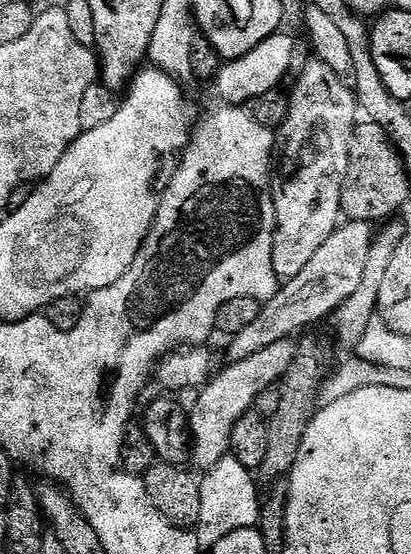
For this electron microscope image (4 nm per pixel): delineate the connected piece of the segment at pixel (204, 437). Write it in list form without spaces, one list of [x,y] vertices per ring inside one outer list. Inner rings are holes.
[[[294,339],[273,342],[265,350],[257,350],[244,360],[235,360],[223,373],[212,375],[203,385],[195,405],[189,408],[190,417],[190,463],[199,468],[215,468],[224,463],[231,451],[233,426],[244,414],[252,411],[257,394],[266,388],[274,388],[283,379],[283,375],[293,366],[297,344]]]

